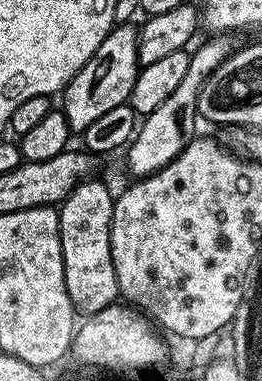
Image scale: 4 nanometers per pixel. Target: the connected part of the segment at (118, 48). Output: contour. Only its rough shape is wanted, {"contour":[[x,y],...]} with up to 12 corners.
{"contour":[[113,26],[64,88],[82,133],[128,102],[140,67],[135,26]]}

